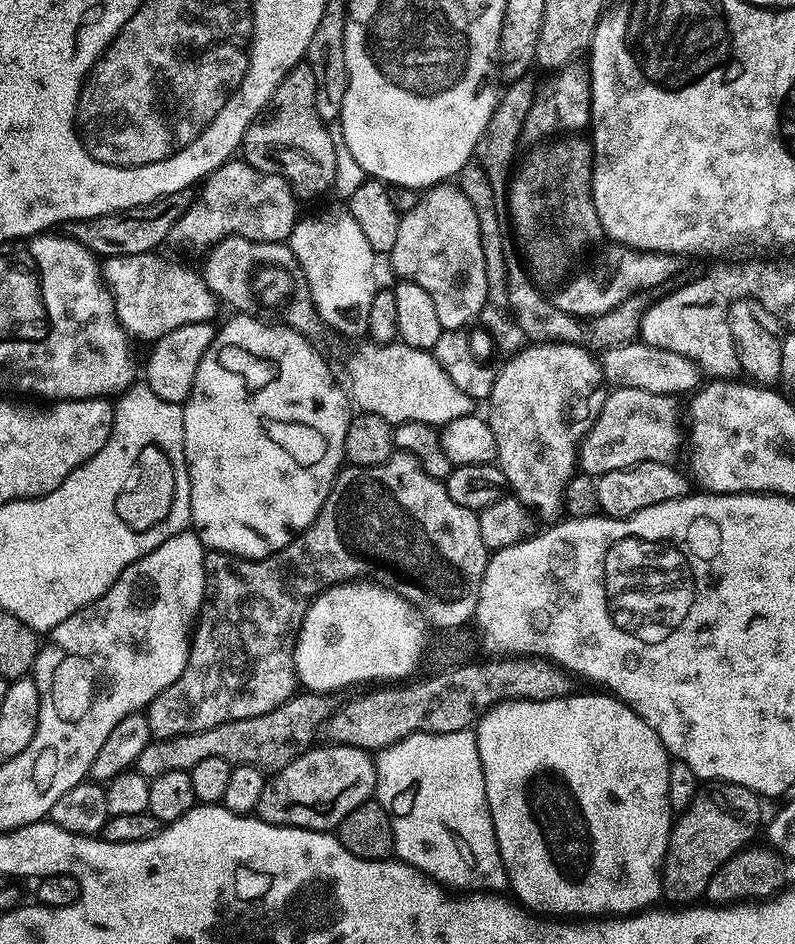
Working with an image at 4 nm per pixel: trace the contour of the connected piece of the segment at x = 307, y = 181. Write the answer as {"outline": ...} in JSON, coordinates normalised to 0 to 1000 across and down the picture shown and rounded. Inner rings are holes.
{"outline":[[[379,66],[350,87],[340,108],[314,129],[304,165],[325,180],[358,186],[374,204],[414,202],[420,191],[420,150],[413,137],[414,132],[400,121],[395,74]]]}

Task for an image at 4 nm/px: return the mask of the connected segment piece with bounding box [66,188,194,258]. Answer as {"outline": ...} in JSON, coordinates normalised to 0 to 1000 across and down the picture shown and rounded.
{"outline":[[[230,199],[226,203],[205,208],[187,216],[160,220],[157,225],[140,225],[87,236],[83,246],[126,273],[196,267],[200,258],[205,260],[210,255],[214,244],[219,244],[219,235],[224,235],[224,231],[239,222],[243,211],[243,200]]]}

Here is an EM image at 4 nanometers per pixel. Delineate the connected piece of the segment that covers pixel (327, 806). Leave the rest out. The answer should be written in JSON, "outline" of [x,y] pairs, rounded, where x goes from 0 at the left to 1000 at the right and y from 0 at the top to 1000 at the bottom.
{"outline":[[[409,787],[409,792],[394,790],[370,807],[333,825],[330,845],[325,845],[321,863],[337,873],[357,873],[362,877],[389,877],[396,881],[418,881],[425,878],[436,863],[469,846],[473,838],[473,806],[457,792],[439,788]]]}

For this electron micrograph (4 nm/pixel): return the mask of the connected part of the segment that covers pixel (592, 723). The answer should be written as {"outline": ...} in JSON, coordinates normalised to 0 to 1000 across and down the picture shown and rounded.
{"outline":[[[721,735],[696,742],[634,742],[613,751],[596,768],[601,803],[611,824],[611,850],[621,871],[621,883],[629,908],[639,927],[643,948],[665,966],[691,972],[769,972],[809,966],[831,952],[830,930],[835,906],[845,882],[848,861],[840,849],[840,810],[843,802],[835,787],[791,746],[769,736],[728,737]]]}

